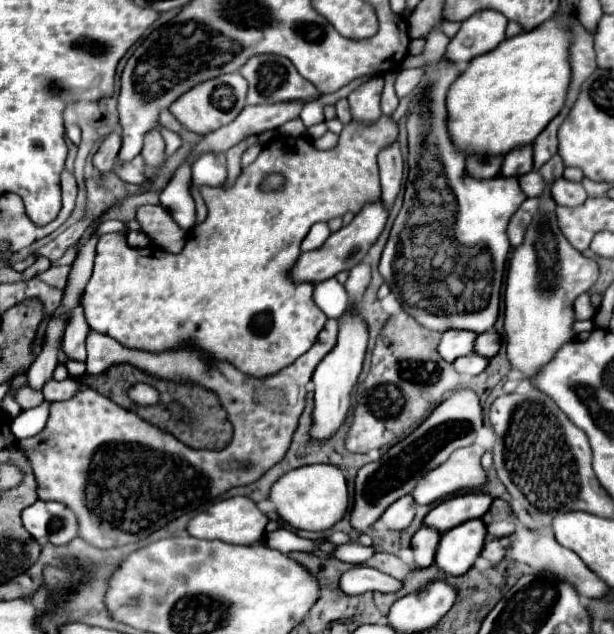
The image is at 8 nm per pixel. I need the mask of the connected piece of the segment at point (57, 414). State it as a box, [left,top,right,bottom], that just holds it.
[20,319,338,549]

